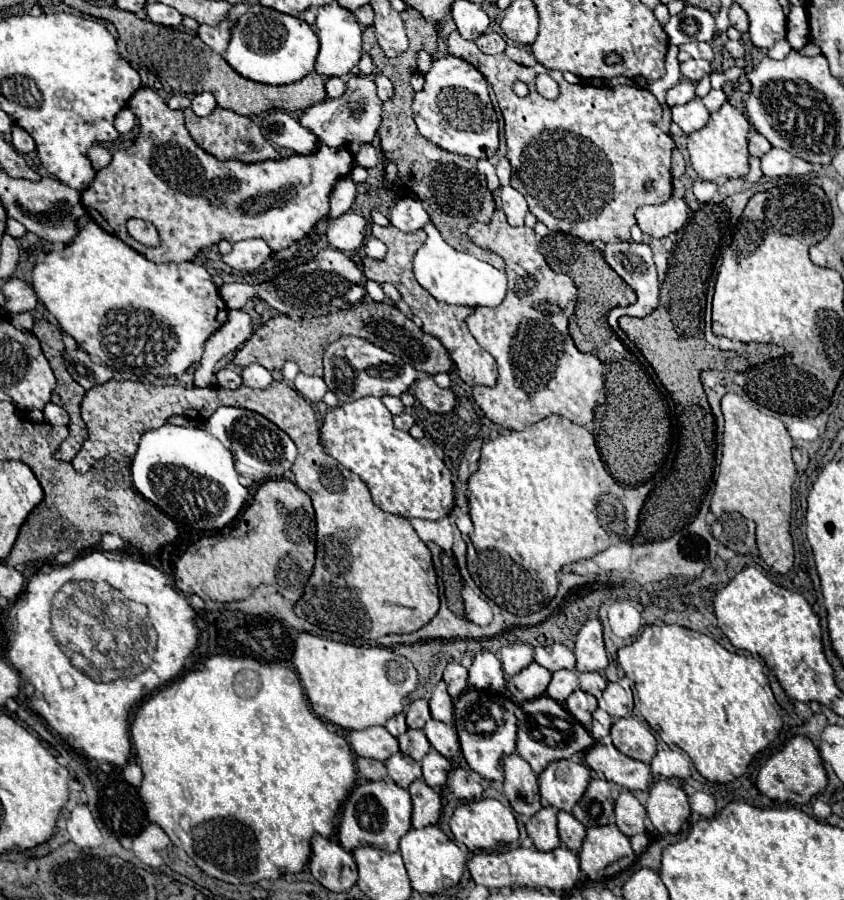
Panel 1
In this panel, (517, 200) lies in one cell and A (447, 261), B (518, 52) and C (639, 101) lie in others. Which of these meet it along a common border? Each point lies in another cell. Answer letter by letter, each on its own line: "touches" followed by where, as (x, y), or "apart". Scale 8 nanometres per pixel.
A: apart
B: apart
C: touches (521, 194)

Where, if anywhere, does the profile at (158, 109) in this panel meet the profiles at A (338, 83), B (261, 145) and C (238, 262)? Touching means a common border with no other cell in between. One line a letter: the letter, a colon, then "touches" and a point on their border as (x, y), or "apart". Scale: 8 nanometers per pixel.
A: touches (342, 94)
B: touches (214, 155)
C: touches (257, 238)

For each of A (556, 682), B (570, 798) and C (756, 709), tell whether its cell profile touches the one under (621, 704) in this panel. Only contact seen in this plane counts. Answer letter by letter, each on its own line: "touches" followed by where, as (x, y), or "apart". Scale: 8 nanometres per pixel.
A: apart
B: apart
C: touches (633, 708)

